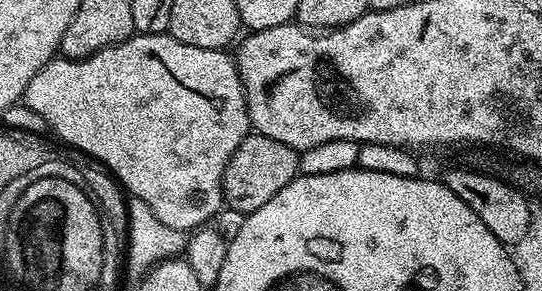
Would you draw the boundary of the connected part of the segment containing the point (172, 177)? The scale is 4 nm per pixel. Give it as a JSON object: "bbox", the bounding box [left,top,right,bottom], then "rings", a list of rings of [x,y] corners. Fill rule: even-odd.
{"bbox":[23,32,251,233],"rings":[[[158,32],[157,34],[133,34],[128,40],[121,41],[120,44],[110,44],[101,50],[94,52],[92,56],[82,58],[56,58],[48,62],[42,70],[29,82],[25,90],[23,100],[41,118],[45,118],[48,129],[53,130],[67,144],[72,144],[75,148],[80,148],[87,156],[92,156],[95,162],[102,165],[107,172],[112,173],[120,185],[134,199],[144,200],[165,222],[165,226],[175,228],[178,232],[186,233],[190,230],[198,229],[206,225],[210,216],[215,216],[219,212],[219,207],[224,207],[223,198],[223,175],[229,162],[229,158],[237,150],[241,141],[249,135],[251,128],[251,118],[247,113],[247,92],[243,89],[243,80],[239,77],[239,66],[234,55],[230,56],[230,51],[222,48],[202,48],[181,42],[176,36]]]}

